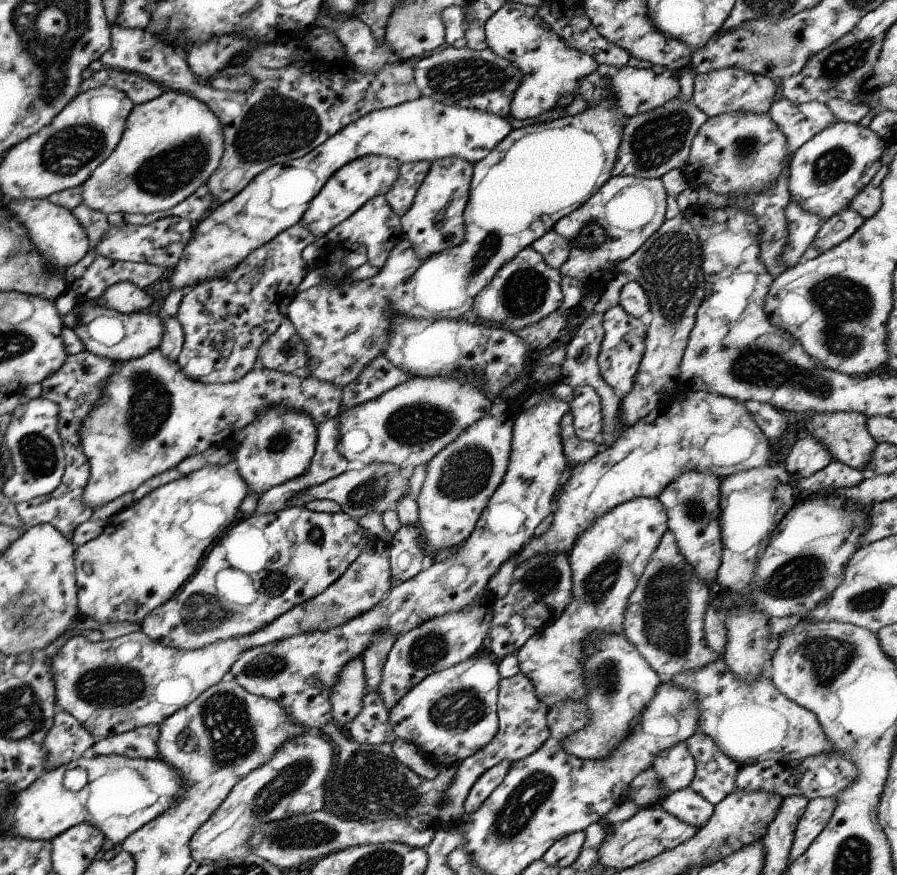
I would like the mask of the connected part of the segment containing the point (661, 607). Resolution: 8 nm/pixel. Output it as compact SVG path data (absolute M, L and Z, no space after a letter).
M667 530L660 538L657 548L652 552L647 566L643 569L636 587L629 595L621 634L635 647L635 650L647 661L647 664L659 677L671 678L675 675L696 671L706 664L721 658L718 652L713 652L704 637L702 616L707 602L707 587L697 580L693 567L681 556L675 544L673 535Z

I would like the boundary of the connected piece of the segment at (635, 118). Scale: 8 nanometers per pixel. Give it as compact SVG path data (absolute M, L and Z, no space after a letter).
M679 97L646 113L626 117L610 176L633 175L642 179L659 179L671 169L681 169L686 163L690 142L706 119L705 112L701 112L691 101L679 100Z

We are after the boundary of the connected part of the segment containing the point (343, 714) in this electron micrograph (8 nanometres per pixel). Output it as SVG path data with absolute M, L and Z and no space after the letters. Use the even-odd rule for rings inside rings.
M360 657L348 660L341 667L329 693L332 721L345 724L359 712L366 692L364 670Z

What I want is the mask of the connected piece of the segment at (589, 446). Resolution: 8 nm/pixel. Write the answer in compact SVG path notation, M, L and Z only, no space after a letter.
M570 414L562 420L560 439L568 465L576 465L589 460L600 448L597 439L581 441L575 436Z

